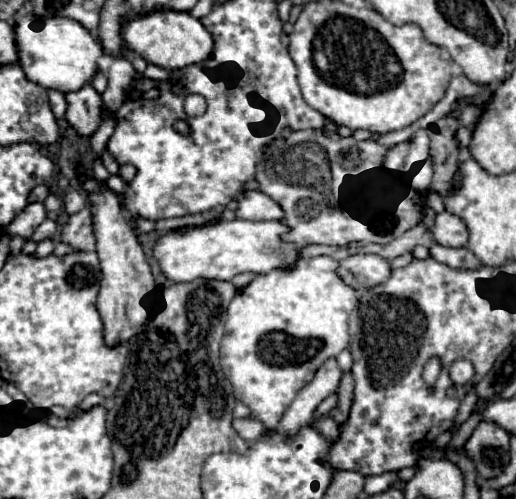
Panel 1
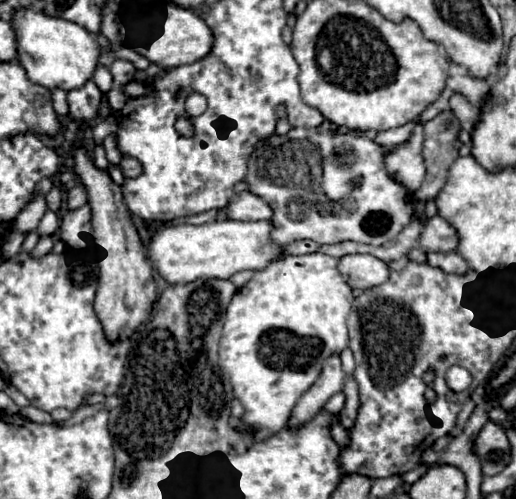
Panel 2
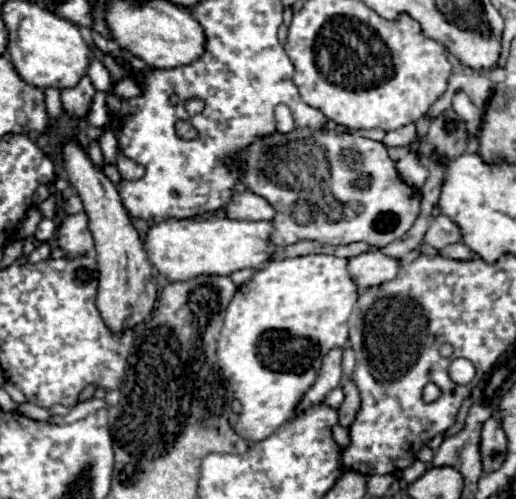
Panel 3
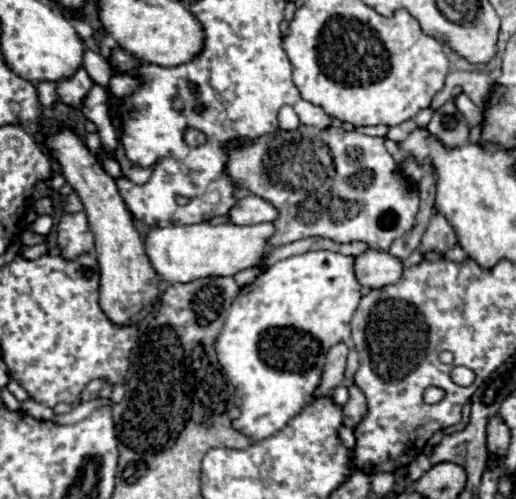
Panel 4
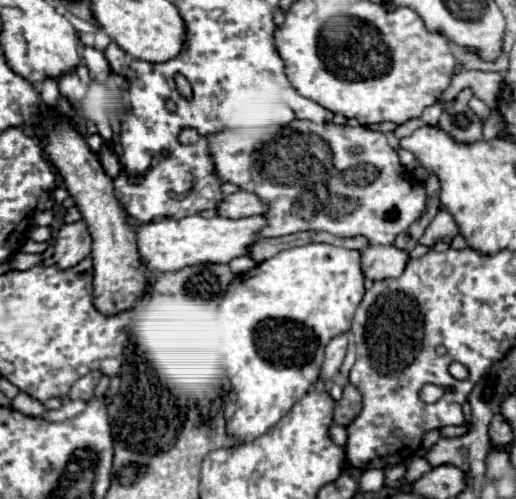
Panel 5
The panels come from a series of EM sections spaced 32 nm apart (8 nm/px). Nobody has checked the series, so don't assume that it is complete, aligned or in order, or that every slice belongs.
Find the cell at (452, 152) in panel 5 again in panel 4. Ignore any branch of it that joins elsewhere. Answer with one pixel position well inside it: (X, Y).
(498, 200)

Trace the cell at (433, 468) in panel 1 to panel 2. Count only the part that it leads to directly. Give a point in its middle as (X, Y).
(439, 497)

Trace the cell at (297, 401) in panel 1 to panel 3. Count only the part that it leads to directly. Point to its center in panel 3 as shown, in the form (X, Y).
(329, 379)

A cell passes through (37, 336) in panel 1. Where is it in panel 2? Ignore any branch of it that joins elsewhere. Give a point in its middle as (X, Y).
(47, 343)

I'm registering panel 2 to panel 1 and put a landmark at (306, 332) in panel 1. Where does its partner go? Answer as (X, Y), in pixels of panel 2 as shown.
(307, 331)

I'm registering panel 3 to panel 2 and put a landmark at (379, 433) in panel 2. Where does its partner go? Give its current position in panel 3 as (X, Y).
(375, 430)

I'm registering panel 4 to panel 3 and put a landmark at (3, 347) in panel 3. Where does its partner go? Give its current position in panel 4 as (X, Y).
(6, 344)

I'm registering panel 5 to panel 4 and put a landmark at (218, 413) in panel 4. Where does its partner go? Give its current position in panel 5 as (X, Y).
(215, 412)

